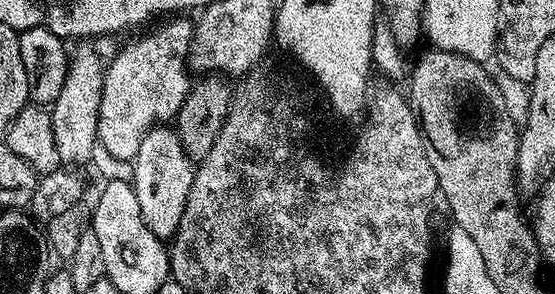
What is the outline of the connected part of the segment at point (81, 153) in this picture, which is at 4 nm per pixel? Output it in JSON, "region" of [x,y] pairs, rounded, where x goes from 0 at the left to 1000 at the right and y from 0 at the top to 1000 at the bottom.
{"region":[[[150,143],[139,173],[130,173],[123,207],[117,286],[110,299],[97,350],[90,364],[92,412],[95,415],[95,469],[103,500],[108,548],[121,565],[144,565],[162,544],[168,510],[173,514],[177,463],[173,456],[175,415],[180,395],[182,313],[187,293],[191,245],[191,201],[182,167],[173,163],[173,146]]]}

